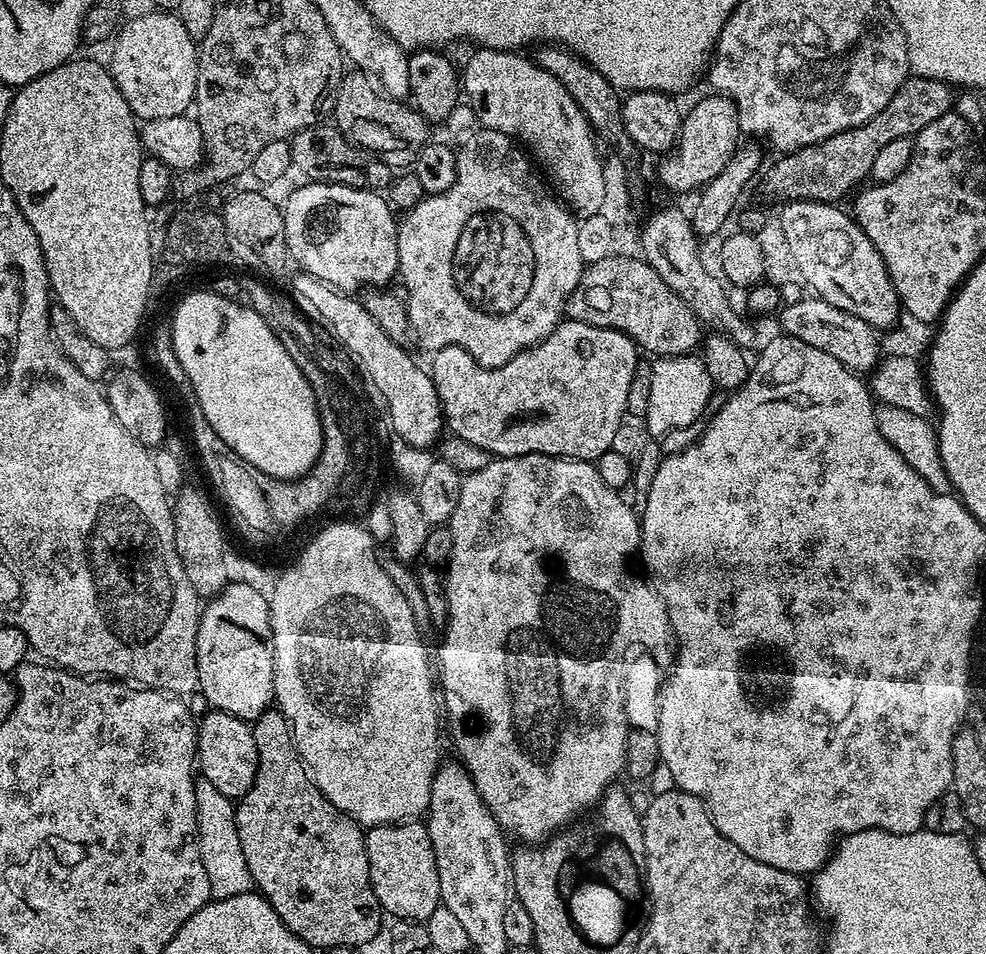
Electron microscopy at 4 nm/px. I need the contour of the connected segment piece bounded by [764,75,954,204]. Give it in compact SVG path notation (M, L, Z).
M909 75L908 79L886 102L886 110L882 110L870 122L857 128L842 130L842 134L834 134L817 144L800 148L779 157L780 161L768 172L764 180L764 192L779 202L789 200L816 200L819 204L840 202L840 199L871 177L874 158L881 152L882 146L894 142L894 138L915 137L934 118L942 118L942 114L953 111L953 85L941 80L931 80L921 76Z

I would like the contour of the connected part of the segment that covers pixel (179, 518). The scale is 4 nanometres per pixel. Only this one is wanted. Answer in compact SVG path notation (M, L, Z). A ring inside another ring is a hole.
M196 488L190 489L189 492L184 491L180 490L175 493L172 504L175 522L175 552L195 592L202 600L209 600L229 583L222 557L226 540L224 540L220 522L212 512L207 498Z

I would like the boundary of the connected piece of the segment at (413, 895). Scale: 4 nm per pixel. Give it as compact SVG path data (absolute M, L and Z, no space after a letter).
M427 823L378 824L367 829L364 845L370 862L370 882L381 909L397 920L425 922L441 905L438 866Z

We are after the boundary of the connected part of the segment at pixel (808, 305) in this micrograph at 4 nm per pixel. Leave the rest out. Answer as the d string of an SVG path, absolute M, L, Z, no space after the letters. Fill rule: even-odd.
M819 298L812 300L796 300L789 308L781 307L779 331L785 336L793 336L802 342L810 342L817 350L823 350L838 358L842 366L857 374L871 373L881 359L880 340L877 329L872 328L862 318L854 318L854 314L846 314L846 310L838 310L838 306L830 306L830 302Z

